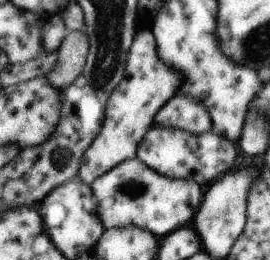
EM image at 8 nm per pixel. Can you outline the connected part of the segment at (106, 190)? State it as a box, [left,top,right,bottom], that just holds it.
[90,158,205,238]

